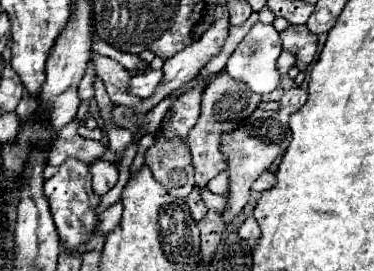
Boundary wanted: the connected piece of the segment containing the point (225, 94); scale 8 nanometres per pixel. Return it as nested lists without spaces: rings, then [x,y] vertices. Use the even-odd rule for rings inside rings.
[[[227,74],[217,76],[215,80],[211,80],[207,84],[207,88],[203,90],[203,102],[201,102],[201,114],[199,120],[195,124],[195,128],[191,128],[189,136],[187,136],[187,146],[193,154],[193,166],[195,166],[195,180],[197,186],[203,188],[213,176],[217,176],[219,172],[223,172],[225,160],[219,154],[219,136],[221,132],[229,132],[233,128],[237,128],[235,122],[241,122],[243,118],[247,118],[255,108],[257,102],[261,100],[259,94],[247,90],[245,84],[239,84],[237,80],[233,80]]]

